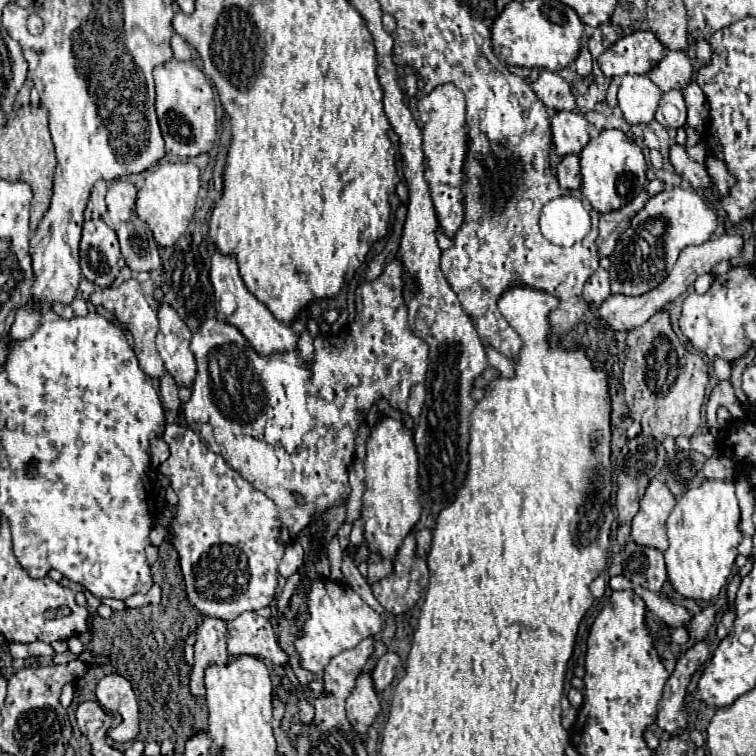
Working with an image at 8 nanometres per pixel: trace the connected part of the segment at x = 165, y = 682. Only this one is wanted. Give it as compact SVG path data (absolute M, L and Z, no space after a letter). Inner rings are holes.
M164 540L160 544L158 562L152 564L154 582L160 582L162 602L158 606L142 606L142 608L126 608L124 612L114 612L110 618L94 616L92 620L92 640L86 644L88 652L110 656L110 666L100 666L104 674L118 672L132 680L134 692L140 702L140 734L142 742L158 742L158 740L174 740L174 752L182 754L182 748L194 732L206 732L208 728L208 710L204 704L204 712L190 712L192 694L188 688L191 667L184 658L186 639L191 628L203 622L203 616L196 610L184 594L184 578L180 572L178 552L174 546Z

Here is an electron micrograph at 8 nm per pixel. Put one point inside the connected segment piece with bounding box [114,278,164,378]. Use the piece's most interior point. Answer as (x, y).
(131, 308)

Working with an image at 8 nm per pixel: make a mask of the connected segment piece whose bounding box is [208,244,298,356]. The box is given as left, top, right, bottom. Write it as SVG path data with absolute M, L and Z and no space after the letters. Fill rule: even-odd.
M212 244L208 246L208 252L212 256L212 268L210 268L210 280L214 286L214 298L216 298L216 310L218 310L218 318L222 318L224 322L236 326L246 340L250 342L250 346L262 354L274 354L274 352L290 352L296 348L298 344L298 336L292 332L292 328L288 324L278 322L272 312L258 302L244 286L240 274L238 274L238 266L236 260L232 256L222 256Z

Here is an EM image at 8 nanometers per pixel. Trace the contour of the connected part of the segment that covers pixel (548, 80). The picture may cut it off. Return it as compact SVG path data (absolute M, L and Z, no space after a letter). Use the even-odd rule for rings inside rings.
M542 70L540 76L530 86L550 110L574 110L576 108L568 82L554 72Z

